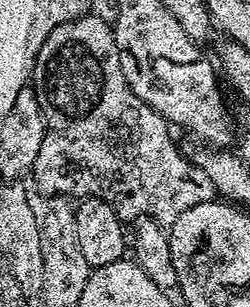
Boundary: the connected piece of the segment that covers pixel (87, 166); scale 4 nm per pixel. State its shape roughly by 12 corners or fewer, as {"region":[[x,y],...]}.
{"region":[[112,28],[45,36],[46,195],[168,227],[218,200],[125,84]]}

